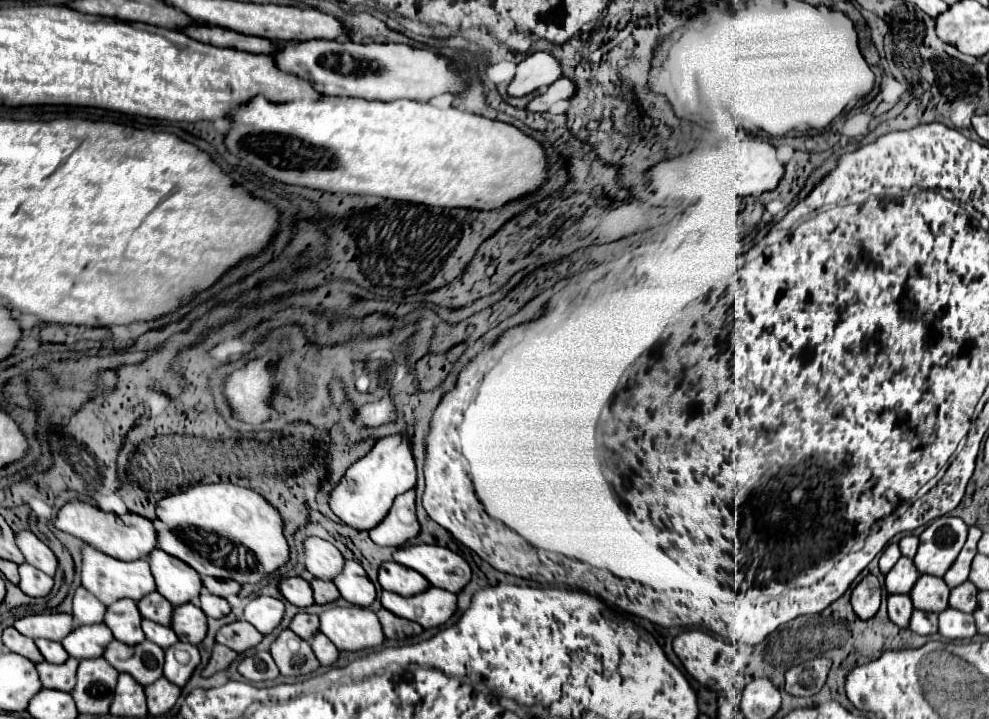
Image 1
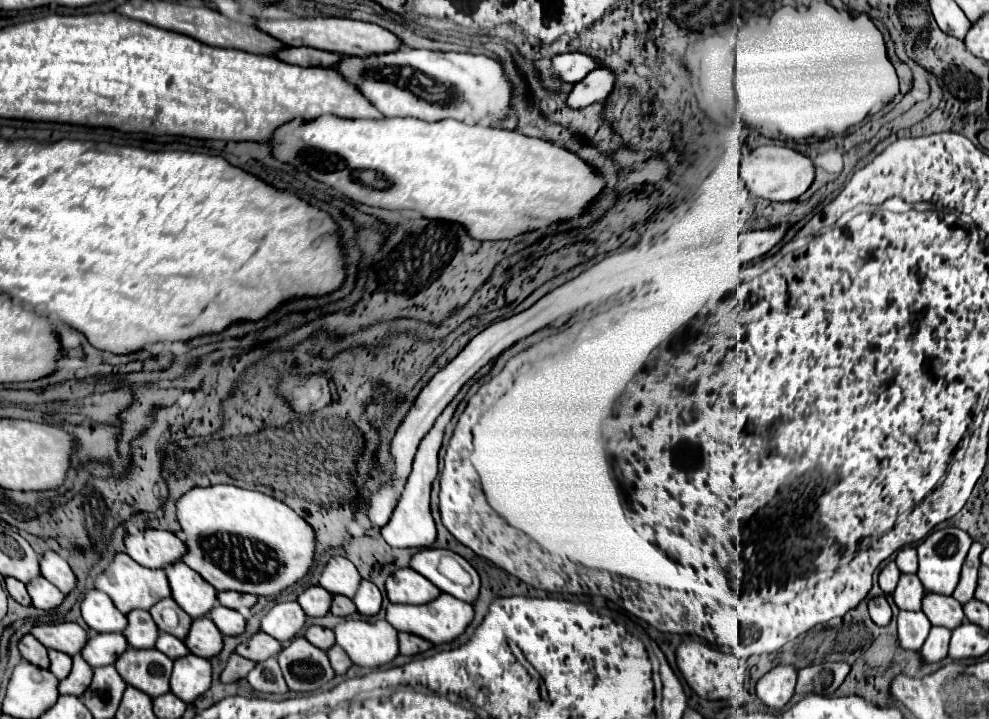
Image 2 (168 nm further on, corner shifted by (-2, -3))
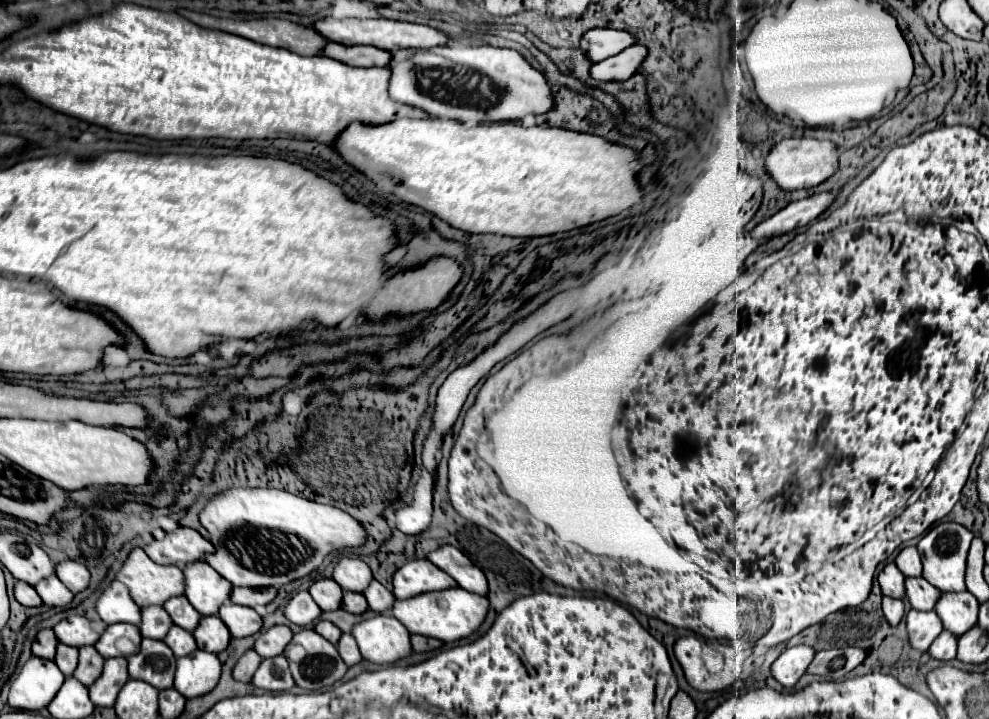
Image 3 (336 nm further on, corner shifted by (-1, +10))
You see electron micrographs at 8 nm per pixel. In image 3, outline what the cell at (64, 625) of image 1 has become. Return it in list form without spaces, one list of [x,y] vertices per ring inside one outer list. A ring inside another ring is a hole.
[[[70,615],[56,623],[54,633],[60,643],[64,645],[74,645],[74,647],[84,647],[84,645],[94,645],[98,641],[98,633],[90,629],[90,623],[82,615]]]

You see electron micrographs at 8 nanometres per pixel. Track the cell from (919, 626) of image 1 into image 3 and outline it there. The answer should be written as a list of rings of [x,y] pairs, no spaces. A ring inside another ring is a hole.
[[[942,631],[930,645],[928,653],[934,659],[954,659],[956,657],[956,635],[950,635],[950,631]]]

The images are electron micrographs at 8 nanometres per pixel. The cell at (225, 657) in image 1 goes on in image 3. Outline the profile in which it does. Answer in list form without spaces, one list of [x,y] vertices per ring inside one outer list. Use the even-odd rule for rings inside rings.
[[[248,649],[248,651],[246,651],[246,653],[244,653],[240,659],[238,659],[238,663],[236,663],[234,671],[232,671],[234,679],[248,683],[248,681],[252,679],[254,671],[258,669],[258,663],[260,663],[260,661],[262,661],[262,657],[260,657],[256,651]]]

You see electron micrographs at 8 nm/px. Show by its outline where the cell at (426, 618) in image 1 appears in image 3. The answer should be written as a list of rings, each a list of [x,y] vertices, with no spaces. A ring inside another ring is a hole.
[[[460,587],[422,593],[422,595],[404,599],[404,601],[394,601],[394,607],[392,607],[392,615],[396,619],[400,619],[402,625],[410,633],[430,635],[430,637],[436,637],[436,639],[446,641],[446,643],[472,635],[480,627],[480,623],[484,621],[486,611],[488,611],[488,599],[486,597],[468,593],[466,589],[460,589]]]

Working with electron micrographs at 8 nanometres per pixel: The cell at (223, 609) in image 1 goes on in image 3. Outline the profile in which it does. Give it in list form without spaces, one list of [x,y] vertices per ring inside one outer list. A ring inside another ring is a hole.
[[[224,601],[224,605],[218,611],[218,617],[224,621],[224,625],[230,629],[234,637],[254,635],[262,627],[262,619],[254,609],[240,607],[230,601]]]

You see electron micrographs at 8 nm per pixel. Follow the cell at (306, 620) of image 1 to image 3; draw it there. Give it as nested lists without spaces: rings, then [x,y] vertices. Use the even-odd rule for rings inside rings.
[[[318,621],[316,625],[314,625],[314,631],[316,633],[320,633],[324,639],[328,639],[330,643],[338,643],[338,639],[340,639],[340,635],[342,635],[342,631],[334,625],[334,623],[330,623],[330,621]]]

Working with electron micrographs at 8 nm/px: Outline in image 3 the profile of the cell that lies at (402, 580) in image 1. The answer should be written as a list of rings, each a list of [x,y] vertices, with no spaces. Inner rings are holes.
[[[414,559],[400,567],[394,573],[394,597],[396,599],[406,599],[414,597],[418,593],[428,593],[428,591],[442,591],[446,587],[454,587],[454,579],[446,575],[442,569],[432,565],[426,559]]]

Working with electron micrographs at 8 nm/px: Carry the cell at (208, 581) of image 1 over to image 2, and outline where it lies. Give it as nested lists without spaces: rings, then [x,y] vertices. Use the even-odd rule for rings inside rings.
[[[219,592],[219,602],[231,610],[239,610],[241,606],[251,608],[257,604],[257,596],[239,594],[239,592]]]

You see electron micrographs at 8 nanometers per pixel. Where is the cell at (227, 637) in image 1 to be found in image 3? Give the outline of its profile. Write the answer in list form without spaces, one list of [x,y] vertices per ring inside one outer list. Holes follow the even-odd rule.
[[[274,625],[266,631],[262,631],[254,643],[254,651],[260,657],[274,657],[284,651],[284,647],[290,643],[292,631],[288,625]]]

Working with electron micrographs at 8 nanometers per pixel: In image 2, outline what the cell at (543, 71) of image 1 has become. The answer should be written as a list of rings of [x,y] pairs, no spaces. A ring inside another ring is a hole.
[[[569,52],[569,54],[559,54],[553,58],[553,70],[555,76],[559,76],[565,82],[579,82],[583,80],[591,70],[601,68],[601,64],[583,52]]]

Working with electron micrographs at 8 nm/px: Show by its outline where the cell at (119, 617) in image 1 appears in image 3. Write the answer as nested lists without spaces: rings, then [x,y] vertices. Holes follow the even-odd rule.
[[[160,605],[142,607],[142,623],[138,625],[142,637],[150,639],[164,639],[168,627],[172,627],[172,619]]]

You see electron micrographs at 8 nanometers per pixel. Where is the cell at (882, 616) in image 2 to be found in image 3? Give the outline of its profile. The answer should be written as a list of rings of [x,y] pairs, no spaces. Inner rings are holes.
[[[882,597],[882,611],[884,617],[888,619],[890,625],[898,625],[900,619],[904,617],[904,603],[900,599],[892,599],[892,597]]]

